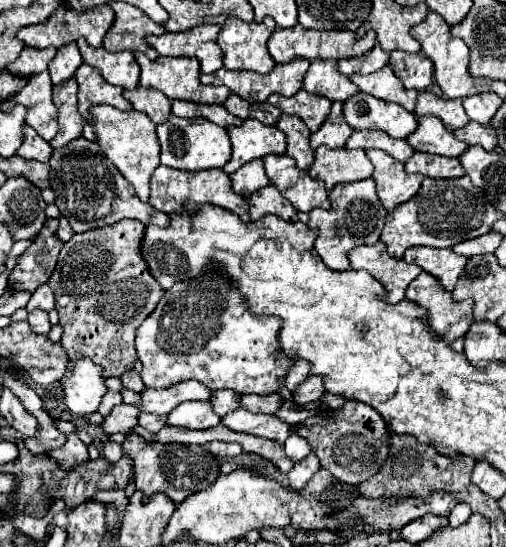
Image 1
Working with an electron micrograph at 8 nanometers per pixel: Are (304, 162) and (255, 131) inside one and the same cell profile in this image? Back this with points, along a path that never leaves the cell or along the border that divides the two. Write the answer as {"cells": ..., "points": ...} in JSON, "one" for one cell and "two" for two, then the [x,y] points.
{"cells":"two","points":[[275,125],[278,129],[280,129],[280,131],[283,131],[284,135],[286,136],[286,154]]}

